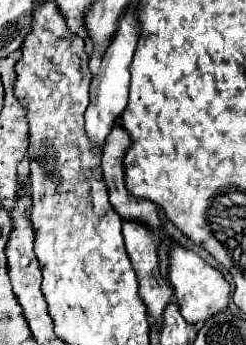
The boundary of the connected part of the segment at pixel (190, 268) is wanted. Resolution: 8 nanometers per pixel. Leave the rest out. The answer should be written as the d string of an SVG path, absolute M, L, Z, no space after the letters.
M170 241L170 265L168 265L168 283L174 291L174 301L180 307L180 313L190 323L206 321L210 315L226 309L230 285L226 283L224 275L210 267L198 253L184 249L182 245Z

